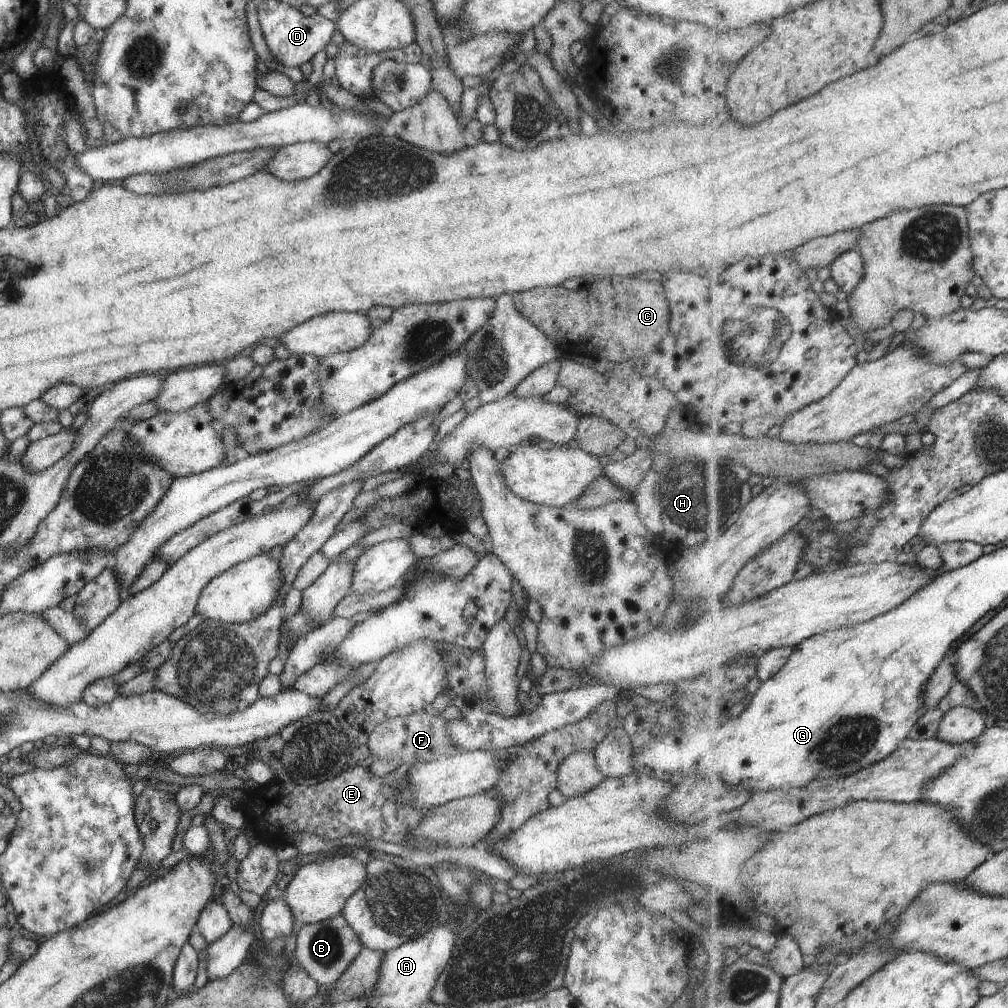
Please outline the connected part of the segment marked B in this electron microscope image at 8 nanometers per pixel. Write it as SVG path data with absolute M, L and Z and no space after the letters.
M340 912L331 918L302 926L296 932L295 942L293 960L318 986L325 987L329 986L343 972L343 969L351 964L363 947Z

